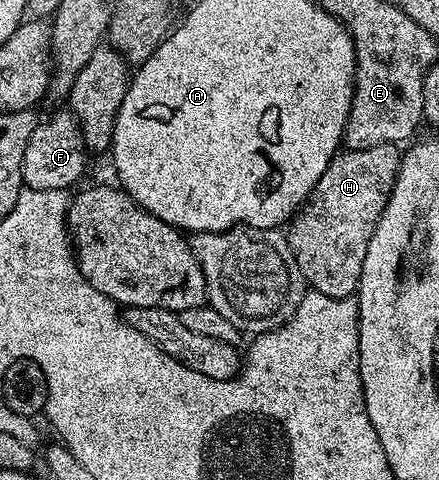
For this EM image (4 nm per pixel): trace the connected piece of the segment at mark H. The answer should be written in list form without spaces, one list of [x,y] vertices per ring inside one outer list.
[[[376,144],[359,150],[343,149],[335,154],[328,168],[324,168],[324,176],[316,180],[312,192],[288,223],[292,256],[296,256],[296,264],[309,289],[324,292],[324,296],[333,298],[349,298],[357,291],[360,268],[364,268],[364,256],[368,252],[368,240],[372,240],[372,232],[390,199],[399,161],[397,145]]]

